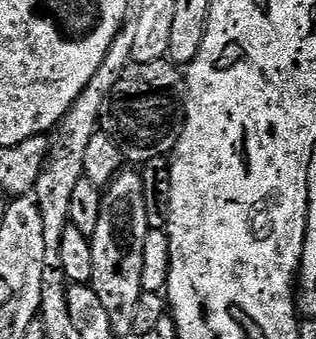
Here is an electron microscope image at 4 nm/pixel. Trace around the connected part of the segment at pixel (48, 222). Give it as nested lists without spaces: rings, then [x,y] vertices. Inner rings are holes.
[[[121,31],[115,36],[115,41],[109,47],[101,67],[93,75],[93,79],[81,91],[81,95],[72,103],[71,109],[67,116],[63,118],[62,128],[67,128],[63,133],[63,149],[71,157],[63,157],[56,167],[55,173],[51,167],[44,168],[39,174],[37,183],[33,190],[34,200],[39,202],[39,210],[43,216],[43,234],[48,243],[58,242],[63,230],[69,225],[71,216],[71,200],[75,190],[75,182],[81,173],[81,161],[87,140],[97,132],[97,122],[99,120],[99,111],[103,108],[103,102],[113,91],[117,79],[127,70],[127,66],[132,64],[131,52],[133,51],[133,32]]]

